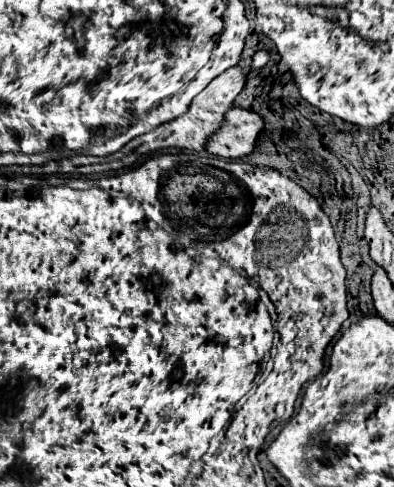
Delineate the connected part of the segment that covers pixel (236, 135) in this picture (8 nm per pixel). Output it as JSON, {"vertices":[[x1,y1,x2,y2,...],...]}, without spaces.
{"vertices":[[234,107,230,113,226,113,226,125,206,145,206,151,224,159,240,159,254,151,262,129,262,115,252,109]]}

